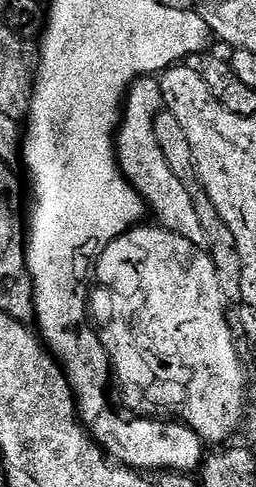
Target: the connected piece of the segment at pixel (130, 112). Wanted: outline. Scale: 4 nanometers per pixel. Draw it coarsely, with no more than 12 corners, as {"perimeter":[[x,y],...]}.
{"perimeter":[[159,79],[127,93],[119,167],[158,226],[198,228],[192,188],[170,169],[154,133]]}

